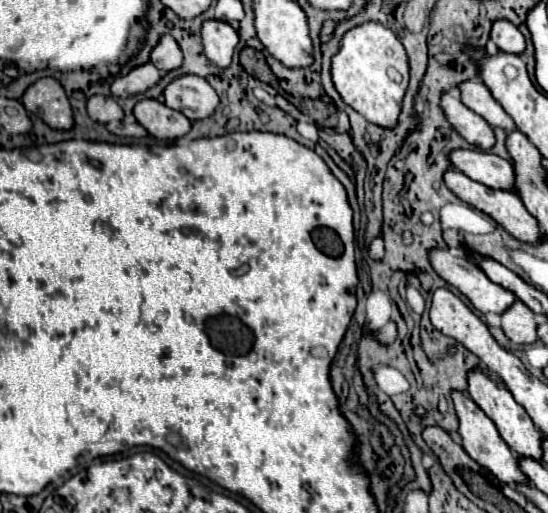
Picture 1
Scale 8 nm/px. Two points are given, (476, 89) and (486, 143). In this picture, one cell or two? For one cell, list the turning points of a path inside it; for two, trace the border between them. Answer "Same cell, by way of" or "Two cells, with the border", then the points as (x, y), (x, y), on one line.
Two cells, with the border (456, 93), (461, 98), (465, 107), (469, 107), (471, 111), (481, 115), (494, 128)

